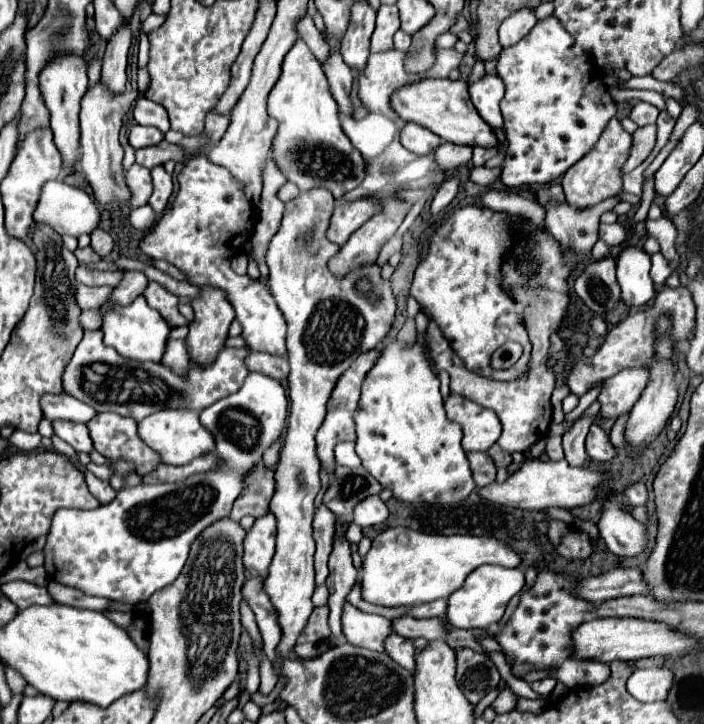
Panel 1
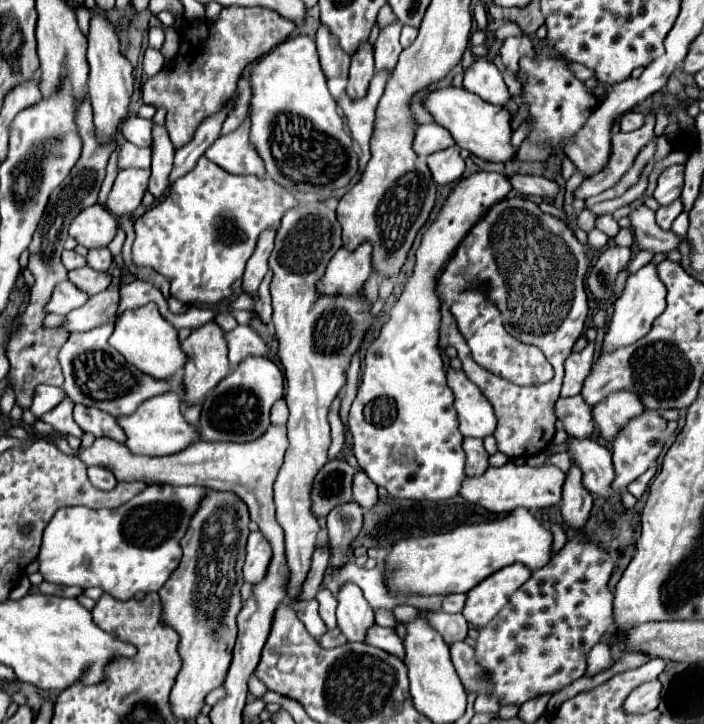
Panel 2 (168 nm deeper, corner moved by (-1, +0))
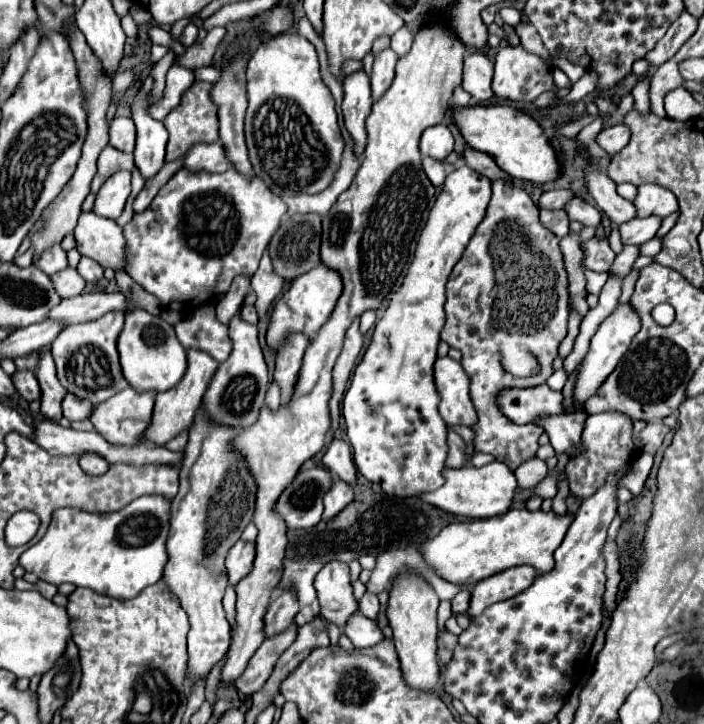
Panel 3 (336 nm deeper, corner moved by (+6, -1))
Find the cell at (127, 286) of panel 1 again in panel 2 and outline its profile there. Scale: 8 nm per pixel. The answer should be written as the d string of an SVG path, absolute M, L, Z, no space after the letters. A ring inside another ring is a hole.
M108 288L96 296L90 296L88 302L64 316L64 322L60 328L72 332L84 332L92 330L104 322L116 320L116 306L120 302L118 288Z

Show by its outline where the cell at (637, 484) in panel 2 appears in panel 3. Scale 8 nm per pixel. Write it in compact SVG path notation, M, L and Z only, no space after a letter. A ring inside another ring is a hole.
M639 453L639 455L635 455L631 469L621 479L621 485L627 487L633 493L633 497L637 497L641 493L645 479L651 471L651 465L653 465L653 455L651 453Z

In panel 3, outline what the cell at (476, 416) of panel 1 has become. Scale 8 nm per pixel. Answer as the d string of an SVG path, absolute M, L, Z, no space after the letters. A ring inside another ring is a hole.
M441 357L435 363L435 385L441 395L439 413L449 427L465 425L473 427L477 423L477 411L469 397L471 379L463 371L461 363L451 357Z

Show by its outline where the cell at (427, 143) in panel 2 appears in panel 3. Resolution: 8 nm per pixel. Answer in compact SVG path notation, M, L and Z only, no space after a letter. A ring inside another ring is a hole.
M439 123L423 131L419 141L421 155L429 155L433 159L445 159L453 151L453 135L447 125Z

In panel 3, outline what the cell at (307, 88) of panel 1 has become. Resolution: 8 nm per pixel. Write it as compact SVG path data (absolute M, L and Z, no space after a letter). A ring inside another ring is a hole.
M287 31L281 37L263 41L247 63L247 97L249 107L245 115L245 139L253 173L265 181L275 195L321 193L335 179L341 165L345 141L339 131L335 101L321 79L315 47L299 33Z

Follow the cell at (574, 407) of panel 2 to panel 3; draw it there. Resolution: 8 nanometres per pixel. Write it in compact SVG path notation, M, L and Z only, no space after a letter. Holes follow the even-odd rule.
M549 385L533 389L505 389L499 393L499 409L513 423L533 423L541 417L563 415L563 393L551 391Z

